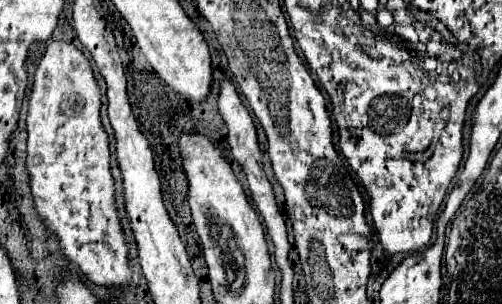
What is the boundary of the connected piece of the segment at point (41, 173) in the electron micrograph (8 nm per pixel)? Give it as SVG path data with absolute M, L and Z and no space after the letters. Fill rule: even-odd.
M50 40L34 72L26 120L26 168L30 172L34 206L40 210L40 218L60 234L60 248L76 268L88 274L94 284L120 288L130 280L132 272L114 206L110 150L100 122L100 104L100 88L86 56L70 42ZM58 194L66 194L66 202Z

